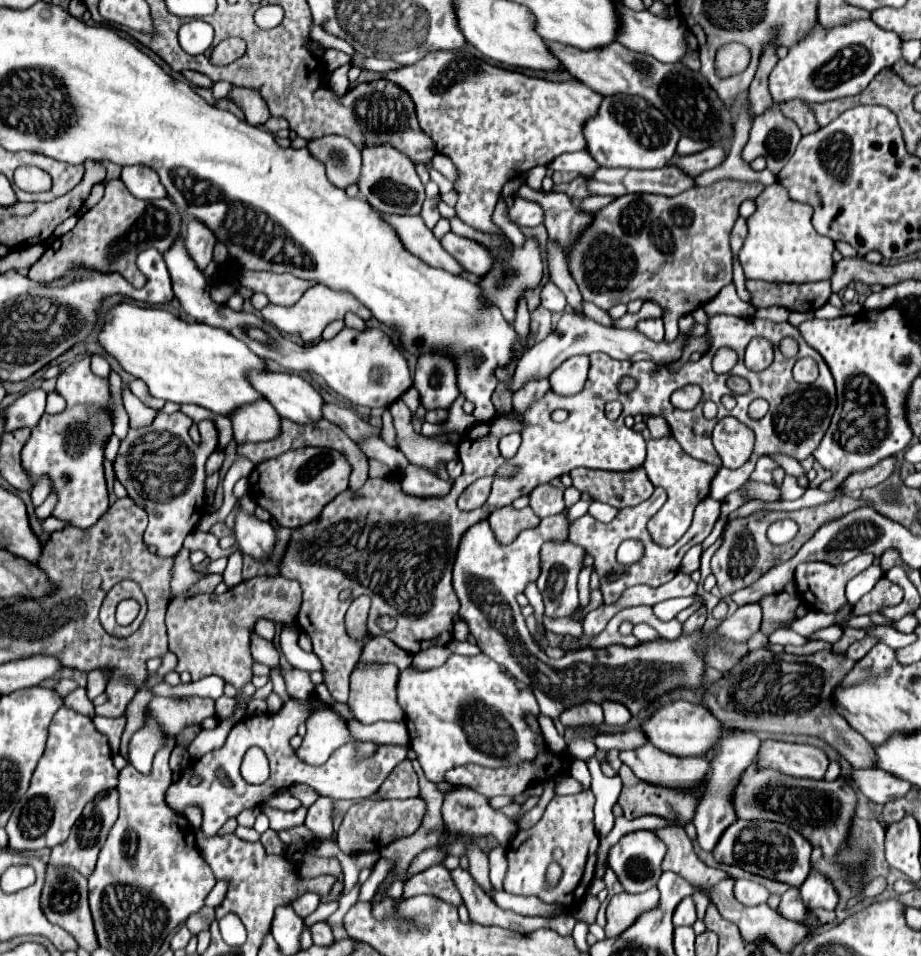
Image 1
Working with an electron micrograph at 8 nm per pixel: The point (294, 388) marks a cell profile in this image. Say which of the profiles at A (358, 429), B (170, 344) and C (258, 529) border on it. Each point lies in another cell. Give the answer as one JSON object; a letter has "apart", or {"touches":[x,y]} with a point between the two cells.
{"A":{"touches":[322,410]},"B":{"touches":[252,384]},"C":"apart"}

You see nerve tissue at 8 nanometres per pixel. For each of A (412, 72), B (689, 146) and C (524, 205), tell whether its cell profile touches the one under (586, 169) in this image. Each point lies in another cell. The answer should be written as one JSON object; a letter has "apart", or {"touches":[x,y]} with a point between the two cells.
{"A":{"touches":[565,153]},"B":"apart","C":"apart"}

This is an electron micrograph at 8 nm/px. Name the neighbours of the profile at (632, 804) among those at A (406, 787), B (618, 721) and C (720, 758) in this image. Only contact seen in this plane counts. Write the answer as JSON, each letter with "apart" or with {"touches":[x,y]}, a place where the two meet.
{"A":"apart","B":"apart","C":{"touches":[694,809]}}

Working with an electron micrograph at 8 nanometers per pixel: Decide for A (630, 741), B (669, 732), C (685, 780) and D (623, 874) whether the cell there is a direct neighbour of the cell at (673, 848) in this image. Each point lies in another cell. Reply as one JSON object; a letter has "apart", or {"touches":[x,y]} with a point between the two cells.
{"A":"apart","B":"apart","C":"apart","D":{"touches":[666,848]}}

